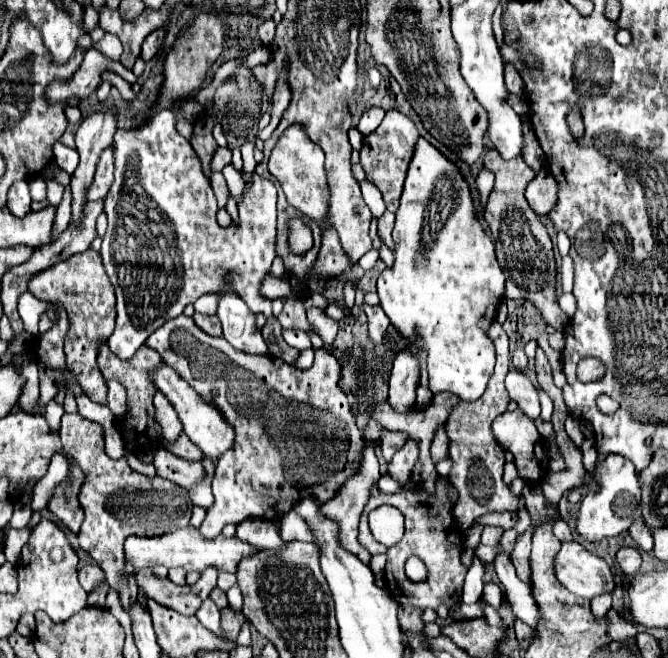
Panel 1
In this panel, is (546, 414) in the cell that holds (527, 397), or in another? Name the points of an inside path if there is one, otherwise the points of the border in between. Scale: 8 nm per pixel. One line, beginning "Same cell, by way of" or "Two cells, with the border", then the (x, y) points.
Two cells, with the border (538, 389), (538, 398), (541, 408), (540, 417)

